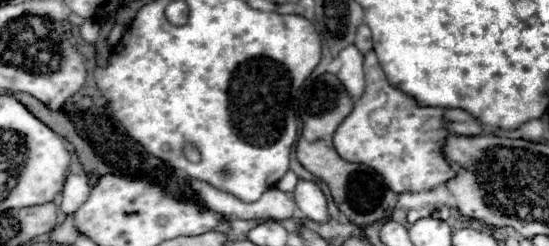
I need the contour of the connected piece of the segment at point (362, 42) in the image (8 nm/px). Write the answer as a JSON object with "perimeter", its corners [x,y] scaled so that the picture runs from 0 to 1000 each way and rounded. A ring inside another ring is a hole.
{"perimeter":[[[656,106],[656,114],[652,114],[652,146],[648,146],[645,187],[648,187],[659,220],[667,220],[667,211],[678,203],[678,146],[674,146],[674,114],[670,114],[670,106]]]}

